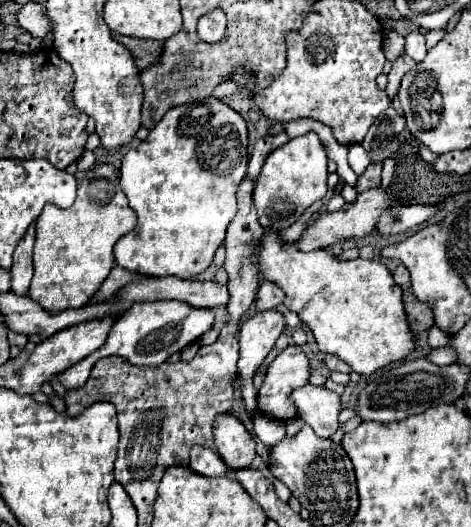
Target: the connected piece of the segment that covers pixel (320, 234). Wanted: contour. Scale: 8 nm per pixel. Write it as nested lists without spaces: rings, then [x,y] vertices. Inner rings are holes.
[[[380,188],[366,190],[366,192],[358,194],[358,200],[354,204],[344,204],[344,208],[338,210],[338,212],[320,214],[314,222],[308,224],[308,228],[302,232],[302,236],[296,242],[296,246],[302,252],[312,252],[312,250],[320,250],[320,248],[330,248],[332,244],[348,240],[348,238],[364,238],[364,236],[368,236],[376,228],[376,222],[378,222],[380,214],[386,208],[396,206],[396,204],[398,202],[394,202],[392,196],[388,192],[382,192]]]

